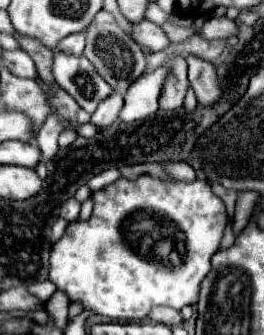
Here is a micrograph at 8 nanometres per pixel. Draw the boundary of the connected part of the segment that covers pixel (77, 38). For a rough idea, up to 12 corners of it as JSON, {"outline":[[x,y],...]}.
{"outline":[[86,34],[60,40],[58,50],[80,56]]}

